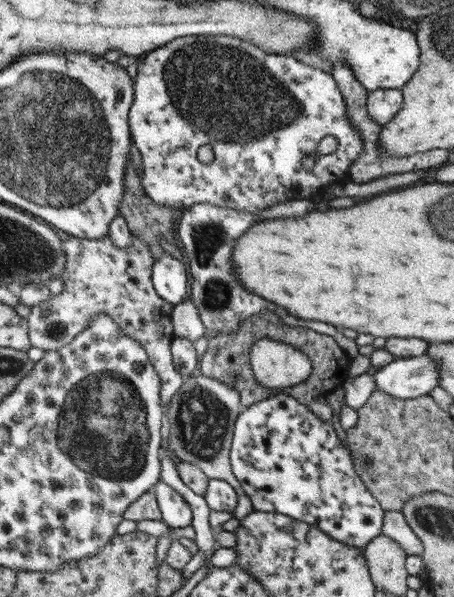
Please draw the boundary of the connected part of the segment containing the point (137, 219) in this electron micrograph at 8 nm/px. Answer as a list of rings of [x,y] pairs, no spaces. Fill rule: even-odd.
[[[128,160],[126,167],[126,176],[124,179],[124,196],[120,203],[120,214],[124,217],[129,231],[132,235],[141,238],[154,252],[155,260],[165,252],[157,239],[165,239],[165,241],[177,243],[175,237],[175,221],[180,212],[172,207],[165,207],[155,203],[142,189],[140,173],[132,165],[132,161]]]

